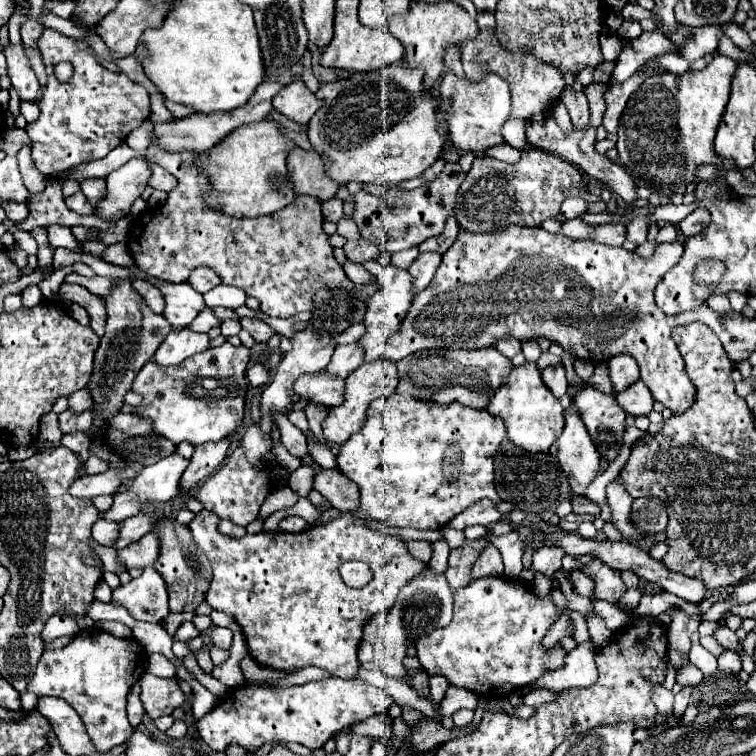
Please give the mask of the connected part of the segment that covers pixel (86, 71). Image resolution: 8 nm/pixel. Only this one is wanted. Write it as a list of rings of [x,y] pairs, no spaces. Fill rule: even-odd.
[[[45,28],[37,42],[47,68],[47,86],[39,102],[41,116],[37,122],[27,124],[25,130],[33,140],[33,164],[37,154],[37,170],[51,178],[65,168],[107,156],[133,128],[141,126],[149,118],[151,102],[149,92],[141,84],[133,82],[125,72],[103,68],[95,50],[85,40],[75,40],[55,28]],[[57,62],[71,62],[75,68],[71,80],[65,84],[53,76],[53,66]]]

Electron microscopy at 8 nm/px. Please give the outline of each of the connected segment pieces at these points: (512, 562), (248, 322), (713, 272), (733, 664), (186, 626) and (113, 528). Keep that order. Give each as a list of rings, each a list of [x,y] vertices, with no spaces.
[[[511,530],[509,534],[505,536],[489,536],[491,538],[491,544],[503,554],[503,562],[505,562],[505,576],[507,578],[513,578],[517,580],[521,570],[523,570],[523,542],[519,540],[519,532],[517,530]]]
[[[241,318],[241,326],[253,336],[255,342],[267,342],[275,334],[263,320],[257,318]]]
[[[705,260],[701,262],[699,266],[695,269],[693,273],[693,278],[695,282],[701,283],[701,285],[708,285],[711,288],[717,288],[721,276],[723,276],[723,270],[725,266],[721,266],[719,262],[713,260]]]
[[[723,652],[720,657],[717,658],[718,669],[722,672],[739,672],[742,669],[741,662],[738,657],[725,657],[726,652]]]
[[[183,622],[173,638],[187,642],[187,640],[191,640],[191,638],[195,638],[195,636],[199,636],[199,630],[195,628],[195,624],[193,624],[193,622]]]
[[[100,518],[93,524],[93,538],[103,546],[111,546],[118,538],[119,522]]]

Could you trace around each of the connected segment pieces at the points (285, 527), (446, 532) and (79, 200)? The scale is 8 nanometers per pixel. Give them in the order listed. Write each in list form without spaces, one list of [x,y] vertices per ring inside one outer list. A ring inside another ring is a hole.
[[[289,516],[289,518],[285,518],[283,522],[279,522],[279,530],[281,532],[301,532],[301,530],[305,530],[309,524],[303,520],[303,518],[299,518],[299,516]]]
[[[451,526],[441,528],[441,534],[443,534],[443,538],[447,540],[447,544],[449,544],[451,548],[459,548],[461,542],[465,542],[463,532],[461,532],[461,530],[455,530],[455,528],[451,528]]]
[[[77,192],[73,196],[67,196],[65,198],[65,204],[67,204],[69,210],[73,210],[77,214],[91,214],[93,212],[93,208],[91,208],[89,200],[83,196],[83,192]]]

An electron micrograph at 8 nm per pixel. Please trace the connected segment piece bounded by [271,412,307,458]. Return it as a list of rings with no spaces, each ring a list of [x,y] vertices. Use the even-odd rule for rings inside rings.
[[[273,412],[271,416],[273,416],[275,424],[277,424],[279,430],[281,430],[281,444],[283,444],[293,456],[303,458],[303,456],[307,454],[305,434],[303,434],[297,426],[293,426],[283,412]]]

